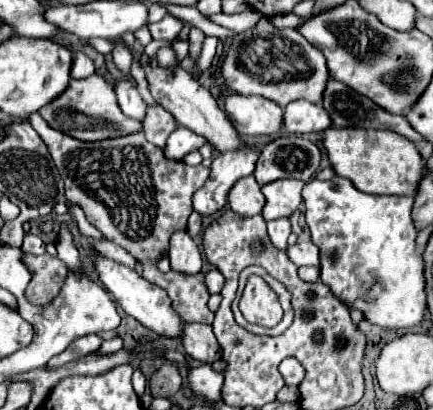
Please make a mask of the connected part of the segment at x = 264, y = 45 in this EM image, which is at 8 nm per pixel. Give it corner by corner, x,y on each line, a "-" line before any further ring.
261,17
255,27
233,37
221,61
221,77
227,83
227,89
235,93
261,95
285,107
295,99
319,103
329,71
323,53
297,29
277,29
271,25
269,17

